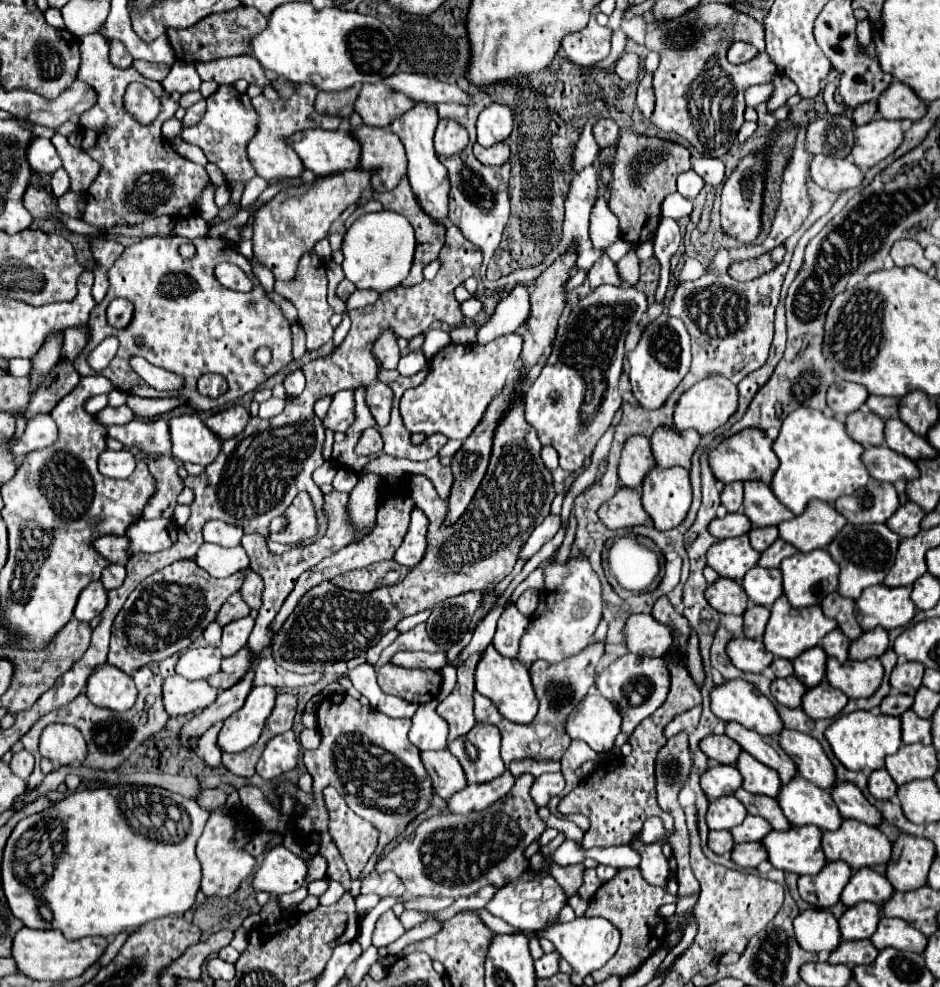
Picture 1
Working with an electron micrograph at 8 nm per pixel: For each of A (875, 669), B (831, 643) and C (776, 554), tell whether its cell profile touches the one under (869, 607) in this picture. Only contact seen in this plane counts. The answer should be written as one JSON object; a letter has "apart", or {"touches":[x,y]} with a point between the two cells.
{"A":"apart","B":"apart","C":"apart"}

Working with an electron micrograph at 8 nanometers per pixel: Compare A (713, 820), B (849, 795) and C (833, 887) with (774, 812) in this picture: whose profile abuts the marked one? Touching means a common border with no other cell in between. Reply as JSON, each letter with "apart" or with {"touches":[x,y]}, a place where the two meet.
{"A":{"touches":[741,802]},"B":"apart","C":"apart"}

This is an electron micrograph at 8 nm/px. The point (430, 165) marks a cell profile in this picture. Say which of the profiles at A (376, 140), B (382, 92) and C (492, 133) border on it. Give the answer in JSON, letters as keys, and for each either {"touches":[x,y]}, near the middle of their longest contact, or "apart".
{"A":{"touches":[403,147]},"B":{"touches":[402,114]},"C":"apart"}

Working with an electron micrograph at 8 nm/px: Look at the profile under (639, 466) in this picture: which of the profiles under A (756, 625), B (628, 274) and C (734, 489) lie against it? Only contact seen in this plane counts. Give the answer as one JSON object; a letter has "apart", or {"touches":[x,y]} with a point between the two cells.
{"A":"apart","B":"apart","C":"apart"}

